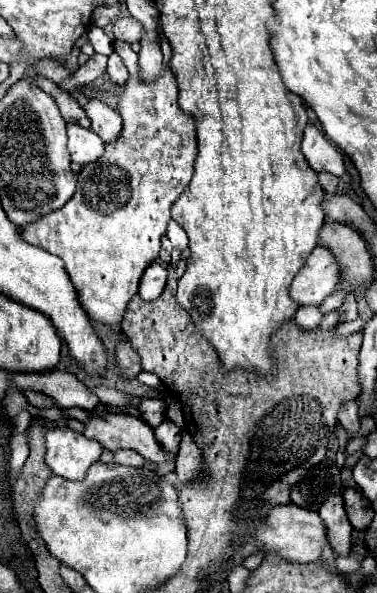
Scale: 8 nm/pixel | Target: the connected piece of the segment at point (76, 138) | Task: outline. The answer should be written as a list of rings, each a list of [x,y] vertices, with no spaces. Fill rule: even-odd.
[[[68,123],[68,151],[74,163],[88,165],[104,155],[104,141],[92,129]]]

